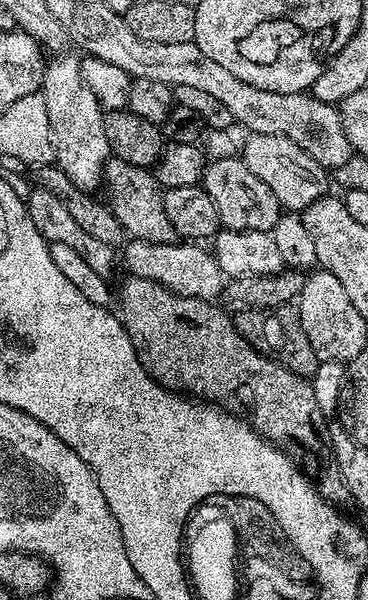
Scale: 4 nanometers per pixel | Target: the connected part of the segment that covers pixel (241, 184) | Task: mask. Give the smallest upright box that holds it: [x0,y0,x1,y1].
[203,156,283,233]

